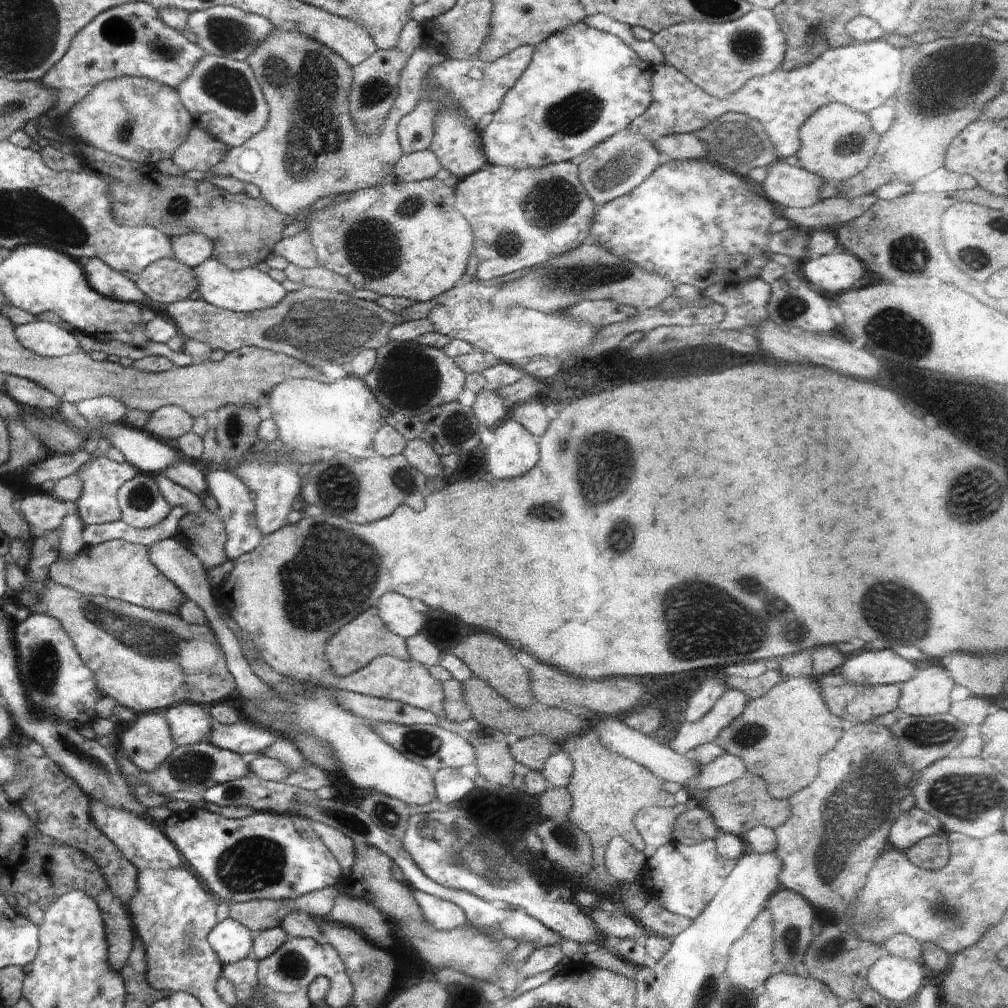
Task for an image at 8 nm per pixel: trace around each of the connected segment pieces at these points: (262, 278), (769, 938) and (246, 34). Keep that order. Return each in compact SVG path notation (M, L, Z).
M210 258L193 269L198 278L197 290L201 294L201 299L234 312L247 313L274 306L287 293L282 284L276 282L264 267L252 265L234 270L220 261Z
M764 910L748 927L746 934L734 942L726 972L736 986L756 990L772 976L776 966L775 934L772 928L772 914Z
M218 5L203 11L194 11L189 14L187 28L190 30L192 40L200 45L206 54L237 61L245 61L263 40L280 30L265 16L248 13L230 5Z

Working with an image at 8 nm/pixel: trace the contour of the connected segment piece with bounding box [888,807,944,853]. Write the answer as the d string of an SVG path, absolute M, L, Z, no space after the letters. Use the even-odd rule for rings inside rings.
M913 807L901 812L892 823L888 846L904 853L919 840L936 834L944 834L941 822L921 808Z

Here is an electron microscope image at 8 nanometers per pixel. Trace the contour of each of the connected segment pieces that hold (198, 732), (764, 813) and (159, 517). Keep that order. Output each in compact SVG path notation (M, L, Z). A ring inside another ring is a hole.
M180 703L162 712L176 747L208 740L212 720L203 705Z
M739 778L727 785L716 787L700 804L711 812L720 831L741 838L744 838L744 832L758 824L764 824L774 830L790 818L788 800L776 800L769 790L766 790L762 778Z
M137 474L125 482L117 492L121 519L137 529L158 526L168 516L171 506L164 500L155 476Z

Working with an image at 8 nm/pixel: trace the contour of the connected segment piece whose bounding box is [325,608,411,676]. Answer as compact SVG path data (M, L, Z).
M370 608L366 612L362 612L360 616L356 616L356 620L352 620L350 624L342 626L326 644L326 654L328 662L334 668L336 674L340 676L350 675L358 669L367 668L373 658L390 655L402 660L411 658L407 649L407 642L404 637L392 632L378 618L376 608Z

